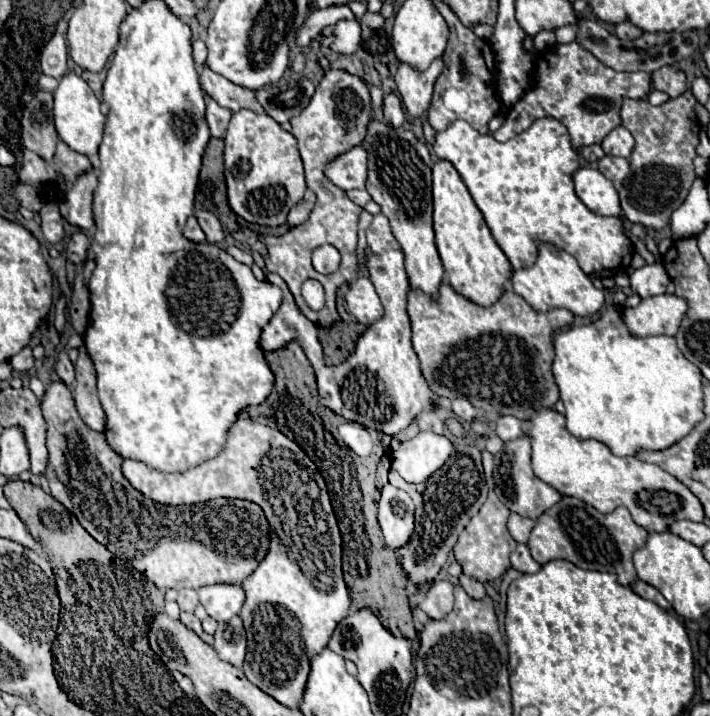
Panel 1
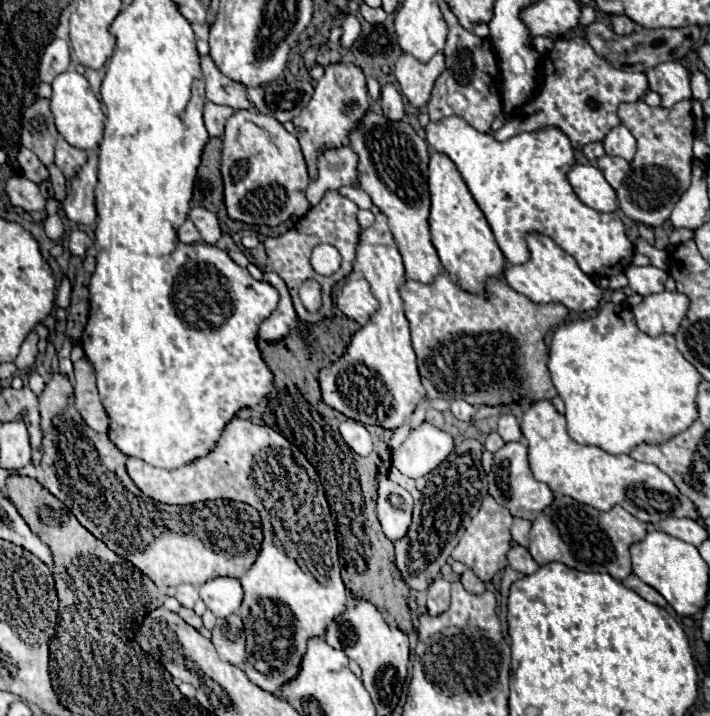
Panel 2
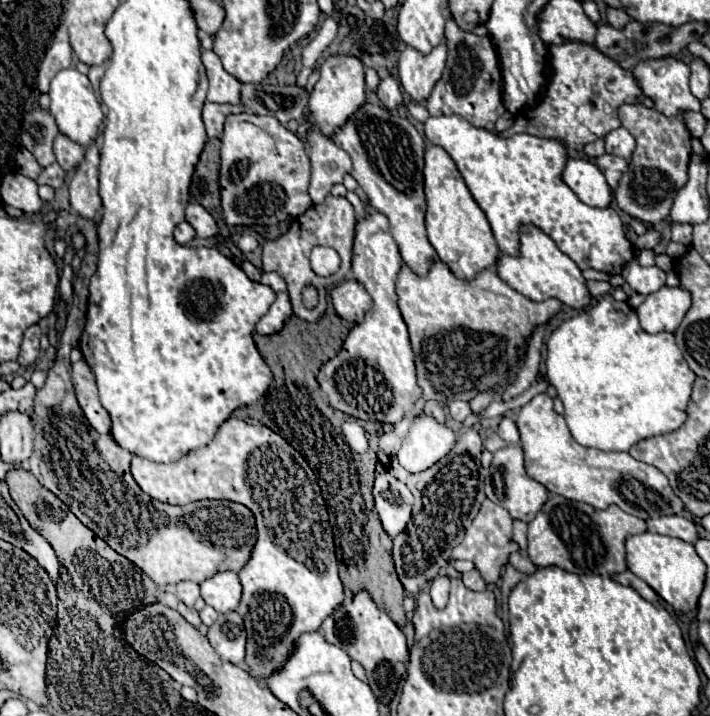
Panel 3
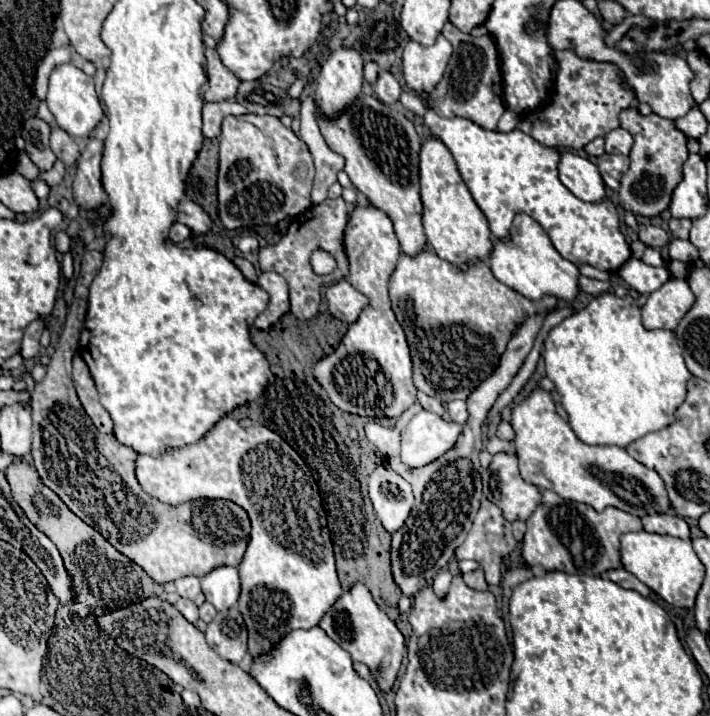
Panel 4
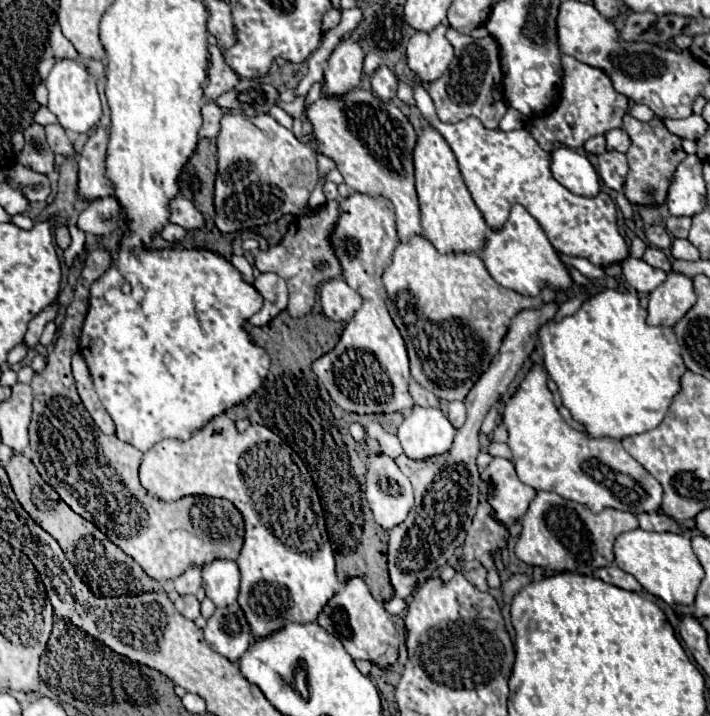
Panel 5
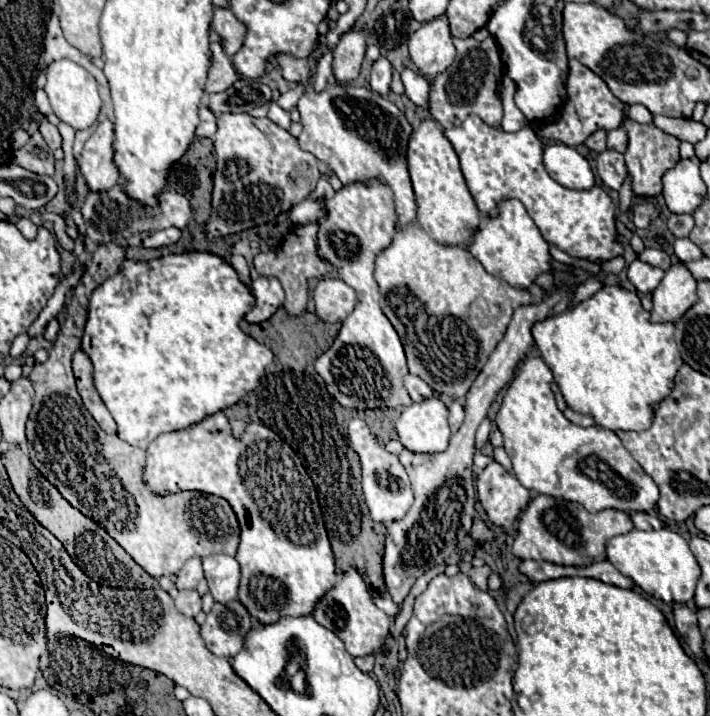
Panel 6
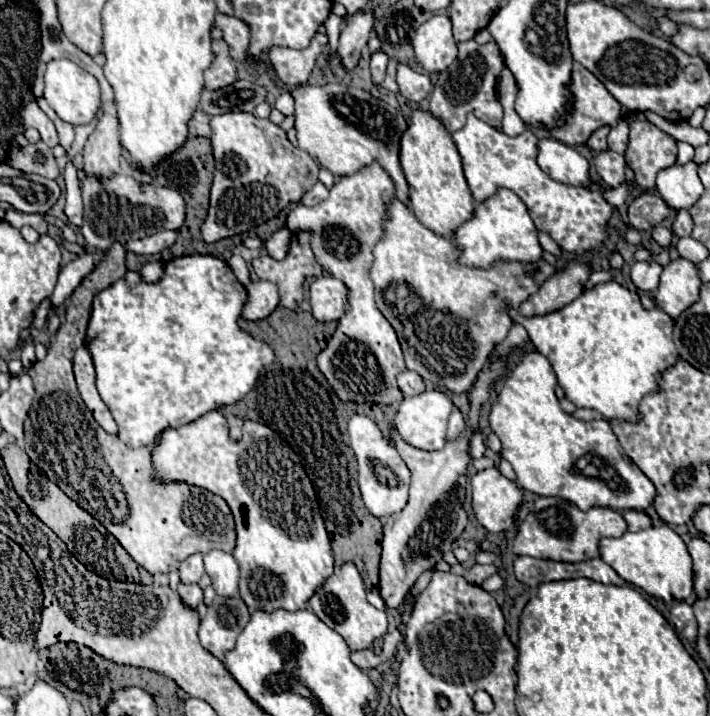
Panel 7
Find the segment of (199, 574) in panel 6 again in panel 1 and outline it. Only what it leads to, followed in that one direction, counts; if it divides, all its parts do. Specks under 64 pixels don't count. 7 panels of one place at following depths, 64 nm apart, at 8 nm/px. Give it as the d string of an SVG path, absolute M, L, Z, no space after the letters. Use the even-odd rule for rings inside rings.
M192 588L178 590L178 604L180 604L180 610L194 612L194 608L198 606L198 592Z

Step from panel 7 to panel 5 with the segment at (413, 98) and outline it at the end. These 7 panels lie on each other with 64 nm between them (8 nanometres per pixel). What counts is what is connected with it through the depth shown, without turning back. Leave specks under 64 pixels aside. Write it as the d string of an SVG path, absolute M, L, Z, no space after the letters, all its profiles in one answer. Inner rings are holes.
M412 74L408 80L412 82L412 94L418 110L446 138L452 152L456 154L464 182L488 228L502 226L508 218L508 208L518 202L538 220L550 244L562 254L588 258L596 266L622 262L628 256L628 246L618 234L616 226L616 204L608 194L588 198L572 194L568 188L558 184L548 168L548 152L544 152L532 134L524 128L512 132L490 130L472 116L456 124L440 122L424 84Z

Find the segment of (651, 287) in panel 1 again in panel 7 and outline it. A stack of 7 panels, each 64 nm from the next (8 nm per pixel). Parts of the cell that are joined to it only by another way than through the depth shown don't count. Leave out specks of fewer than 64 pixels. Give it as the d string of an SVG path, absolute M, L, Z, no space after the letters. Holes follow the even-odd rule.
M646 260L646 262L634 262L630 270L632 282L646 292L652 292L658 288L658 278L660 278L662 266L656 260Z

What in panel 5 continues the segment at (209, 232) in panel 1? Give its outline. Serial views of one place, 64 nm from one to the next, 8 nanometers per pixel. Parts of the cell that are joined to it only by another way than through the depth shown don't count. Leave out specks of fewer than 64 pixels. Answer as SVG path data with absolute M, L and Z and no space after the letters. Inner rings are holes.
M174 196L170 200L170 222L178 224L186 230L190 228L200 228L204 226L204 218L202 214L194 208L194 204L190 200L186 200L184 196Z

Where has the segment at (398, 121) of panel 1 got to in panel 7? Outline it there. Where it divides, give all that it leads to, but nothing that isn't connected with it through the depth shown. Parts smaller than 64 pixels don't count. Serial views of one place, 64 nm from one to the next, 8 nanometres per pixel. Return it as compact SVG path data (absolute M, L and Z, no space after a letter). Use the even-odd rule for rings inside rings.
M382 50L372 52L372 56L370 56L370 70L372 70L372 80L374 80L376 84L382 82L384 72L386 72L386 64L388 64L386 52L382 52Z

